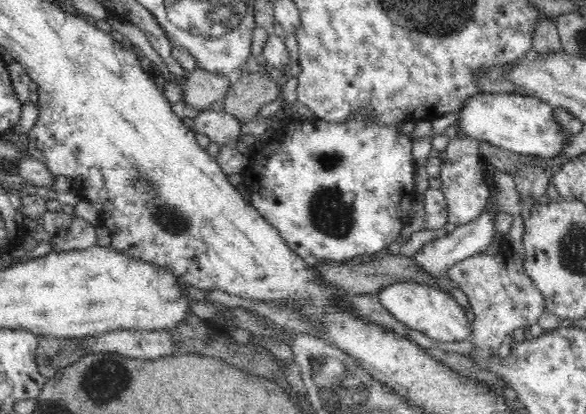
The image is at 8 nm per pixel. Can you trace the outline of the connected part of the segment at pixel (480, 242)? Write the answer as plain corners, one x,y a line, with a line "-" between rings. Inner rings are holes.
491,206
486,210
483,209
477,219
465,225
457,226
444,237
439,237
436,240
425,243
411,258
417,262
417,266
421,266
427,273
439,277
447,276
446,273
449,268
452,268
452,265
468,257
477,257
478,254
483,253
491,245
493,236
495,235
493,219
495,219
495,213
498,212
499,208
491,208

